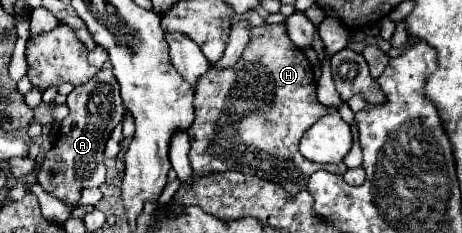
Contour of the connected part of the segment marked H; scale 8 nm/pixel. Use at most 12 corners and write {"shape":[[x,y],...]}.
{"shape":[[284,24],[195,88],[191,168],[291,194],[317,170],[299,138],[323,114]]}

